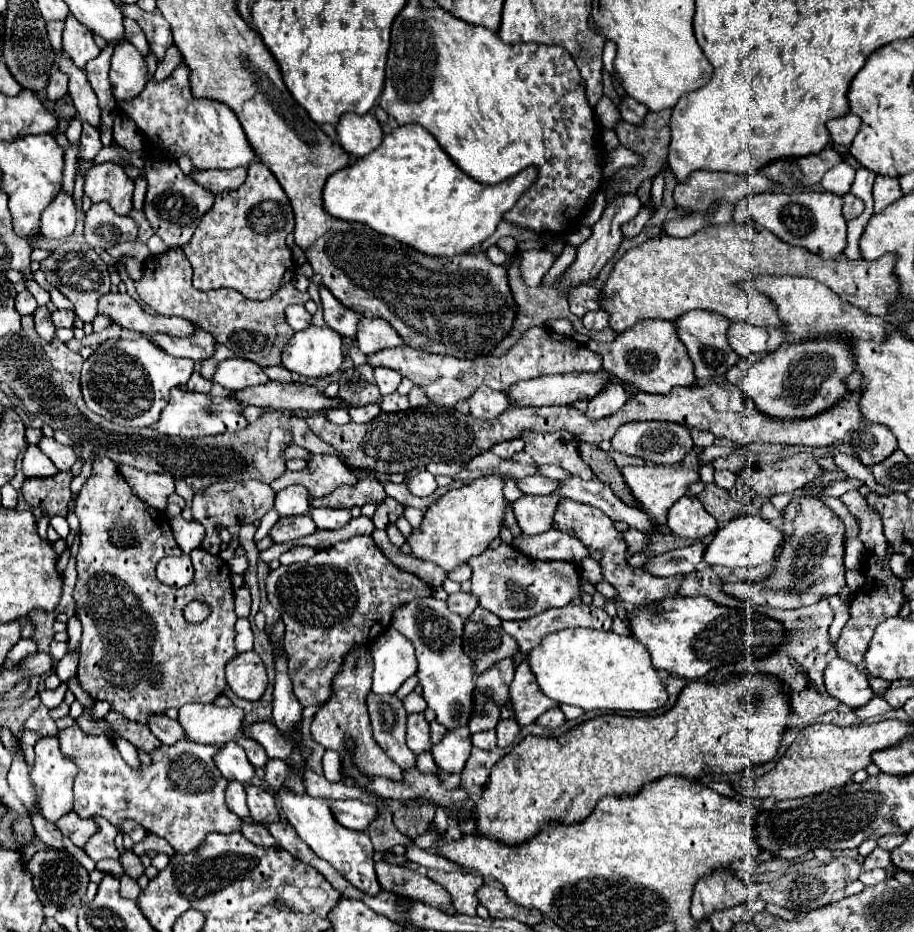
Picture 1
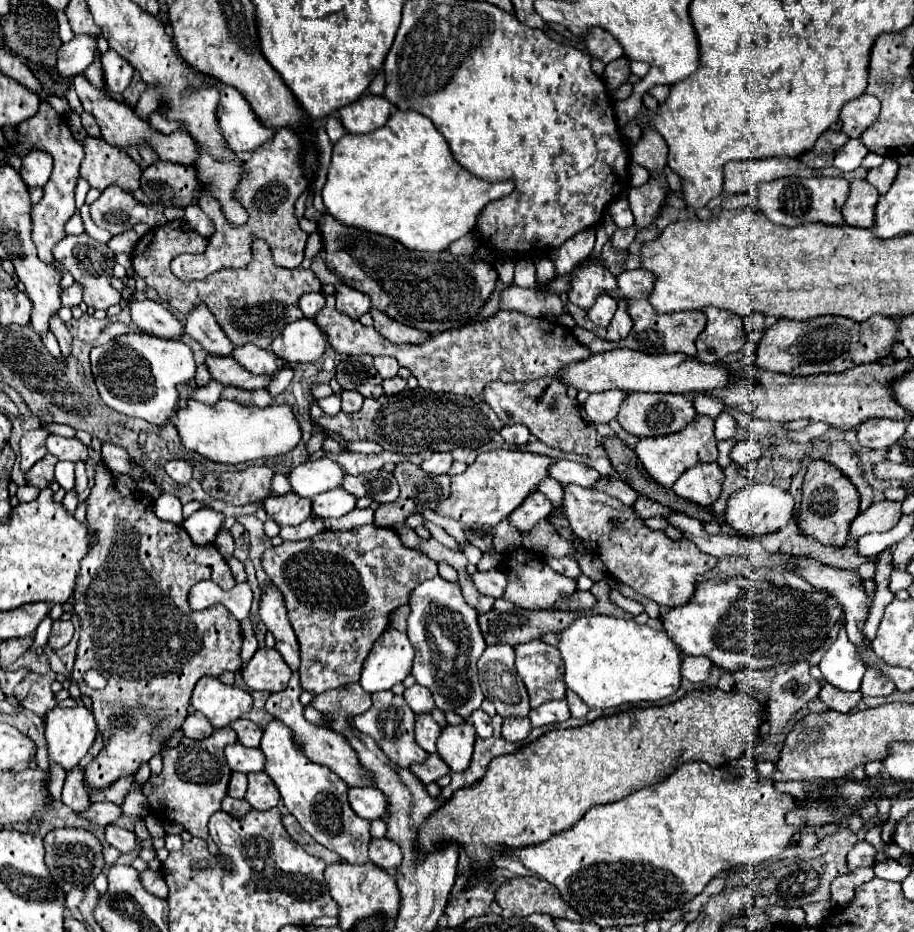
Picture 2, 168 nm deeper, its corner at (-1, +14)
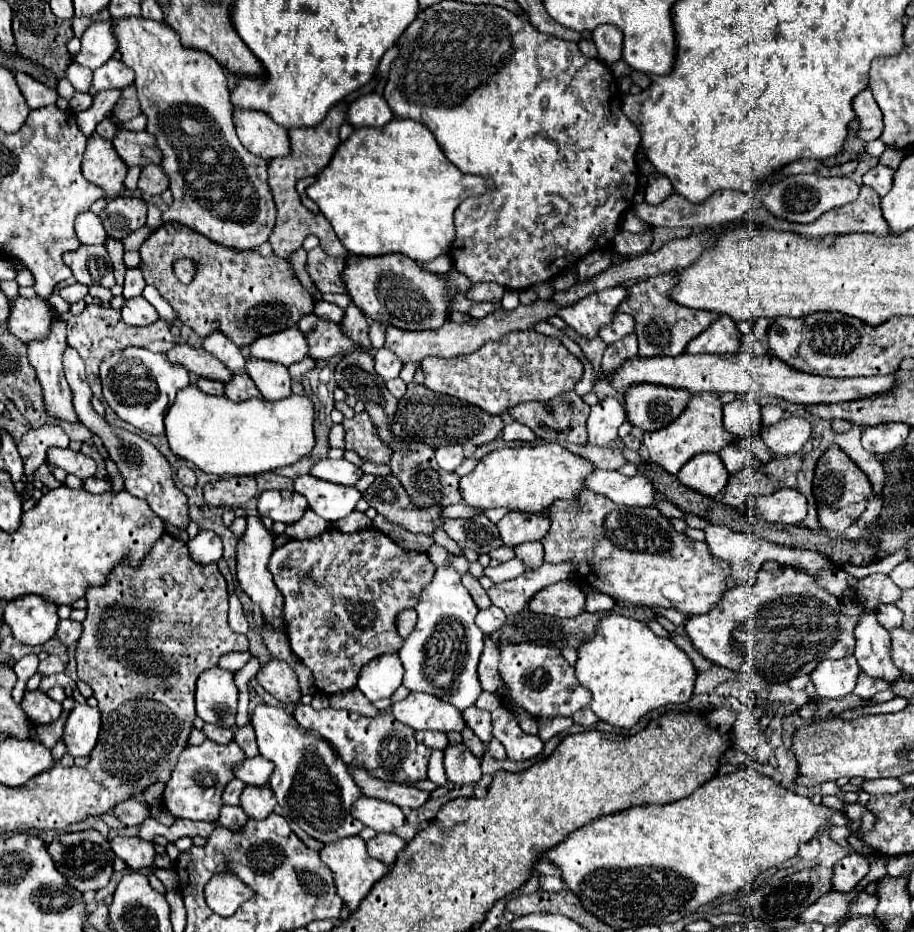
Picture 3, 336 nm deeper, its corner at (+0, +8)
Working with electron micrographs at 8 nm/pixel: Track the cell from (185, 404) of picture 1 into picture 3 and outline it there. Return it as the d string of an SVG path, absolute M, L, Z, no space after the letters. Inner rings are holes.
M240 372L240 374L232 376L232 380L226 386L226 396L234 402L250 400L250 398L262 398L260 390L256 388L256 384L252 382L252 378L246 372Z

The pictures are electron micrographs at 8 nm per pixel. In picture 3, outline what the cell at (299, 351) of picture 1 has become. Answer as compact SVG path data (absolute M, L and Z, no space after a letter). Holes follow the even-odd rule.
M288 328L264 338L256 338L256 342L252 342L252 346L248 346L244 352L248 360L272 360L290 366L294 362L300 362L308 354L308 344L300 330Z

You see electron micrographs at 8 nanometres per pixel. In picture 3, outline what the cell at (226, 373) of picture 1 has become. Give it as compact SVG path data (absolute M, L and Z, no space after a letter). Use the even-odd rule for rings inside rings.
M248 360L246 372L252 376L256 386L260 388L264 398L286 398L292 394L290 390L290 374L286 366L278 362L264 362L264 360Z

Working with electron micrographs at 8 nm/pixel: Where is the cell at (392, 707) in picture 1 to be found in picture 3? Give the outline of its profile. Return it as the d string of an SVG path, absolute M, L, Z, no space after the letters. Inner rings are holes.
M298 704L298 708L294 710L294 718L302 728L314 730L322 738L326 738L348 766L360 766L378 780L396 784L416 784L428 778L426 770L432 750L428 746L420 746L414 738L414 730L410 726L404 726L402 722L396 722L390 712L384 712L376 718L368 718L348 710L314 710L310 704Z

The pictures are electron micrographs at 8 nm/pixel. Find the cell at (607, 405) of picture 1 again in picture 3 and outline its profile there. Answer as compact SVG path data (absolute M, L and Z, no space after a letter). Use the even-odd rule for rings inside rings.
M606 398L592 406L588 418L588 444L608 446L618 438L618 426L626 420L626 412L616 398Z

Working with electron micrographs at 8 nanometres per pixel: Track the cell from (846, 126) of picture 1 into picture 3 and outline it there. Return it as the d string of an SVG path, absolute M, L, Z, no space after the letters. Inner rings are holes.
M868 88L854 98L854 110L856 110L856 116L860 118L858 138L862 138L864 142L876 140L884 130L884 122L882 122L882 112Z

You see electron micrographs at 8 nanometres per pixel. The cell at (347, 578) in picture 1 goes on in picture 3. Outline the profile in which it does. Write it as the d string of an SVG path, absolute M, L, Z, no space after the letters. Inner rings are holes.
M332 528L310 540L288 540L274 550L268 570L284 596L282 614L292 652L312 670L316 688L324 694L354 688L364 664L380 654L396 654L400 650L404 640L396 630L396 616L400 610L416 606L420 592L434 576L434 564L428 554L406 552L376 528L352 534Z

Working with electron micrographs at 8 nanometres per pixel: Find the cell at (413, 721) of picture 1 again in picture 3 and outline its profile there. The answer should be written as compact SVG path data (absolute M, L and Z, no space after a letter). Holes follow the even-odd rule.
M416 732L416 740L426 744L428 748L448 748L448 738L446 734L440 734L440 732Z

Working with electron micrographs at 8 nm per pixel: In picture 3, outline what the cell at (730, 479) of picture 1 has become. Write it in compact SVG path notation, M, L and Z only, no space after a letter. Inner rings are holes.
M788 416L768 426L768 430L762 432L762 440L774 452L776 458L782 458L782 456L798 454L806 444L806 440L810 438L810 432L812 432L812 426L806 418Z

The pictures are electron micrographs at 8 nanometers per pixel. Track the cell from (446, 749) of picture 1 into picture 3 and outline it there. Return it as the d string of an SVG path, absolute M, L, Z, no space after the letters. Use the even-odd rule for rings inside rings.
M448 746L444 752L444 772L452 784L476 784L482 778L480 760L464 746Z

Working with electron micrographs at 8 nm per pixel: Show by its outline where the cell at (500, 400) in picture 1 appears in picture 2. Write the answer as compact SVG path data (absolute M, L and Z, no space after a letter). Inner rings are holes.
M541 378L541 380L531 380L531 382L489 382L483 390L483 402L491 406L491 410L505 422L505 424L523 424L529 428L529 432L541 440L543 444L551 448L559 448L563 452L575 452L579 456L589 456L597 446L597 432L593 422L585 416L585 410L579 402L567 398L567 388L555 380L555 378Z

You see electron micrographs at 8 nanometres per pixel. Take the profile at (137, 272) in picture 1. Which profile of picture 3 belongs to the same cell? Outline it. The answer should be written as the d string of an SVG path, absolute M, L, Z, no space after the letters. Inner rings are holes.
M110 238L110 242L106 244L106 248L110 250L110 260L112 260L112 264L114 264L116 274L124 274L126 266L124 266L124 246L122 246L122 242Z

